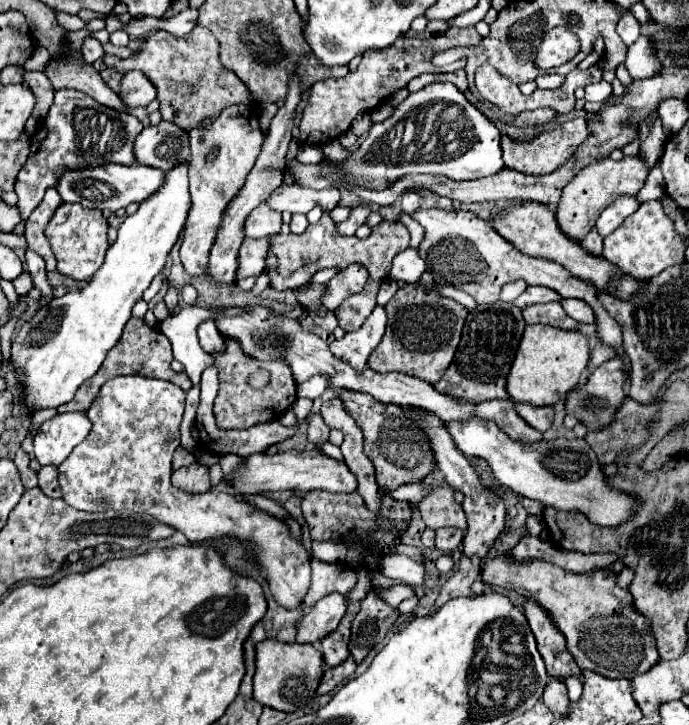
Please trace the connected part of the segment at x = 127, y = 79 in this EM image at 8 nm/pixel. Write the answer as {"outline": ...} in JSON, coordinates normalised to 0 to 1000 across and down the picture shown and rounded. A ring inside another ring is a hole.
{"outline":[[[187,99],[176,108],[176,124],[173,135],[184,149],[199,149],[199,146],[213,146],[222,141],[228,132],[225,119],[205,102],[205,99]]]}

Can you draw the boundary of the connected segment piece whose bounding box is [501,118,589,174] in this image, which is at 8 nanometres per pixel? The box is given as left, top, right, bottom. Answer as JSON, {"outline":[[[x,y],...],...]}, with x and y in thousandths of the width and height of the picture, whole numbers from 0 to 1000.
{"outline":[[[832,163],[817,168],[814,174],[808,174],[803,182],[788,182],[785,188],[779,188],[771,196],[745,196],[739,190],[727,190],[727,204],[730,204],[730,221],[739,232],[762,237],[762,240],[800,240],[806,237],[811,229],[817,229],[823,221],[829,221],[829,215],[835,212],[837,201],[855,190],[855,177],[852,177],[852,166],[849,163]]]}

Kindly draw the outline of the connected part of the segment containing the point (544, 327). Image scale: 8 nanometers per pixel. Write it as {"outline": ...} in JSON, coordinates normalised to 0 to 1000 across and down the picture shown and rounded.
{"outline":[[[771,447],[762,452],[759,466],[745,497],[736,541],[745,554],[768,554],[774,560],[800,560],[820,549],[820,543],[840,527],[843,513],[855,502],[855,474],[840,455],[803,452],[797,447]]]}

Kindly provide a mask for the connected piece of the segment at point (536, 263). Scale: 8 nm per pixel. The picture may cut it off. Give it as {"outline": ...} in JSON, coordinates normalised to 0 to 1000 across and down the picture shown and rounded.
{"outline":[[[605,290],[597,295],[617,317],[617,331],[623,331],[623,353],[611,353],[620,364],[620,375],[628,378],[631,389],[637,392],[655,392],[666,400],[681,403],[695,419],[716,419],[724,414],[724,403],[730,392],[747,389],[747,386],[762,386],[765,392],[776,394],[794,394],[811,403],[817,411],[843,411],[852,419],[864,425],[866,436],[866,463],[896,480],[896,488],[907,488],[901,480],[901,458],[898,447],[869,425],[869,417],[864,414],[864,394],[829,381],[817,367],[800,361],[800,359],[785,359],[785,356],[771,356],[765,350],[756,350],[745,337],[739,337],[721,317],[707,306],[692,301],[687,292],[675,290]]]}

